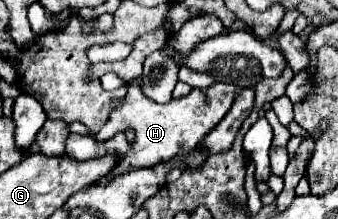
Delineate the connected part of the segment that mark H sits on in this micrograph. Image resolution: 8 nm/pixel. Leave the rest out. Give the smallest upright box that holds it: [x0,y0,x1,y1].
[95,83,235,175]

